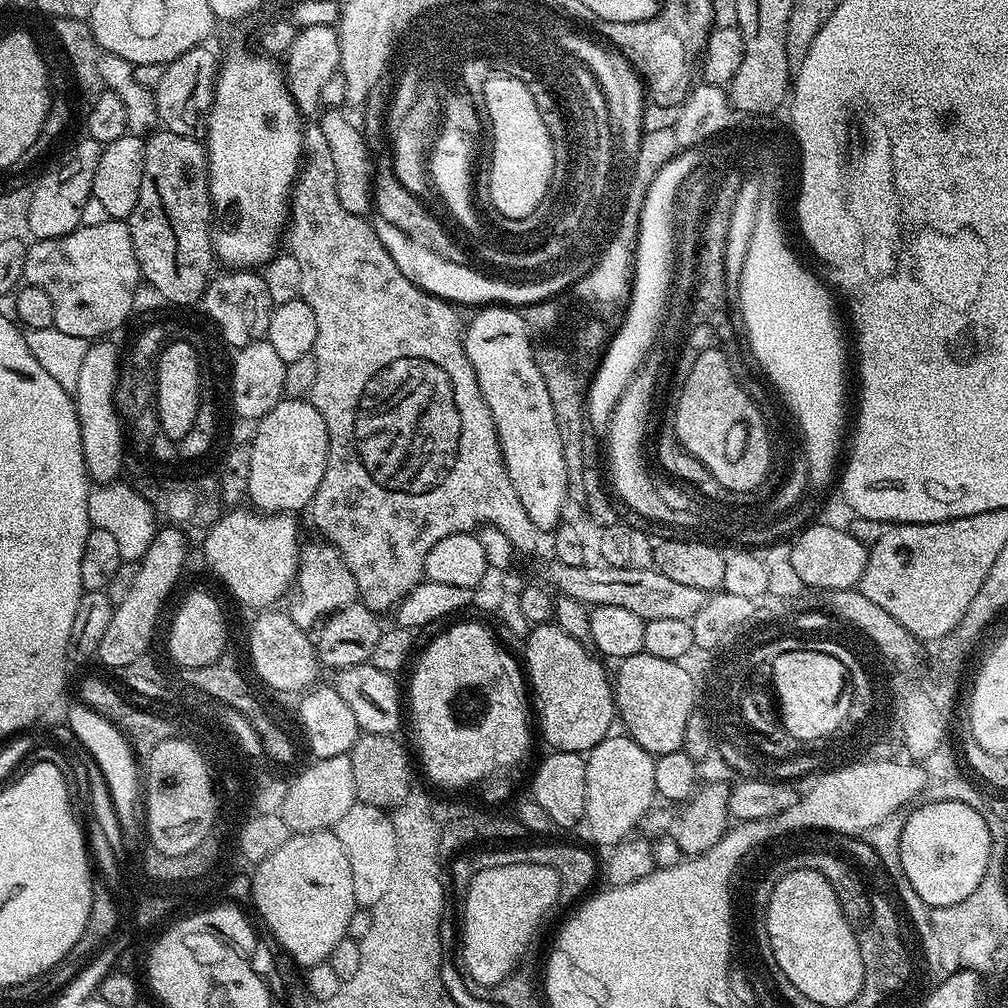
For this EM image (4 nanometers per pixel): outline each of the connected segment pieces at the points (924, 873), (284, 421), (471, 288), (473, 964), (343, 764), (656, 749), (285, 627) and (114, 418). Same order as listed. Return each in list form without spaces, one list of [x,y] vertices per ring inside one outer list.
[[[940,800],[934,801],[932,803],[921,803],[921,808],[916,808],[907,813],[907,820],[905,822],[905,830],[901,834],[901,854],[902,854],[902,863],[904,870],[906,870],[906,876],[910,878],[910,883],[913,886],[914,890],[917,892],[918,896],[923,899],[924,902],[929,903],[930,906],[942,906],[948,901],[959,900],[962,896],[965,896],[965,893],[971,892],[973,885],[976,884],[976,881],[980,879],[980,872],[983,872],[984,869],[984,859],[987,855],[988,845],[991,844],[991,838],[993,833],[991,829],[986,826],[986,822],[983,820],[978,809],[974,809],[969,805],[966,805],[958,800]]]
[[[307,399],[279,400],[274,410],[266,413],[256,421],[256,432],[250,436],[250,482],[248,483],[247,499],[253,509],[266,513],[283,512],[300,514],[312,503],[318,490],[318,482],[322,482],[322,474],[326,470],[328,457],[328,435],[326,422],[322,422],[322,414]]]
[[[377,214],[371,217],[370,223],[374,234],[378,234],[378,242],[382,242],[386,254],[390,254],[390,258],[394,258],[398,270],[402,270],[402,274],[406,274],[406,278],[410,278],[410,282],[414,282],[422,290],[426,290],[431,296],[436,296],[440,300],[447,300],[456,306],[476,303],[479,305],[481,303],[481,301],[479,302],[480,292],[485,292],[483,301],[485,305],[527,306],[538,304],[541,300],[547,300],[549,296],[552,296],[552,288],[548,288],[548,283],[531,288],[515,287],[511,278],[499,280],[496,276],[487,276],[484,272],[475,272],[470,266],[471,263],[450,262],[442,254],[438,254],[433,248],[429,248],[427,243],[398,230],[397,226],[392,225],[386,218]]]
[[[515,864],[514,866],[494,866],[493,868],[487,868],[481,872],[475,873],[471,877],[473,880],[468,884],[468,893],[464,896],[464,916],[462,912],[462,932],[464,928],[464,960],[462,956],[462,968],[466,973],[468,980],[478,982],[482,986],[489,988],[494,986],[498,982],[502,982],[506,977],[512,975],[517,971],[520,959],[524,956],[524,951],[528,948],[528,943],[532,940],[532,935],[540,928],[540,923],[544,920],[544,915],[555,906],[556,900],[561,899],[562,893],[560,891],[560,879],[558,874],[554,870],[550,870],[550,866],[538,866],[537,864]]]
[[[348,755],[330,758],[313,768],[304,766],[296,777],[288,780],[289,789],[282,804],[280,816],[288,823],[289,829],[296,834],[320,834],[331,829],[358,801],[354,790],[354,774]]]
[[[644,651],[623,657],[619,664],[620,669],[614,672],[614,695],[619,723],[624,723],[623,731],[653,757],[681,751],[692,703],[693,674],[683,668],[683,663],[654,658],[654,654]]]
[[[280,608],[259,611],[250,628],[248,648],[257,676],[270,688],[280,692],[302,694],[316,683],[320,663],[316,656],[315,641],[300,628],[289,613]]]
[[[108,342],[89,343],[86,359],[82,361],[82,370],[78,374],[78,386],[74,393],[76,405],[76,417],[80,427],[82,438],[82,454],[84,464],[88,468],[89,477],[96,484],[110,484],[117,479],[120,467],[124,464],[124,428],[120,425],[120,416],[116,413],[118,407],[118,389],[116,390],[116,379],[120,376],[120,352]]]

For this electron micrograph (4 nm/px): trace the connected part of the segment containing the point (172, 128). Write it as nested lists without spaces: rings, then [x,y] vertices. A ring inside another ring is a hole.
[[[204,44],[180,54],[178,58],[165,65],[161,81],[153,89],[158,121],[165,131],[183,136],[196,134],[199,122],[201,125],[203,117],[212,107],[219,65],[218,56],[216,60],[215,54]],[[201,85],[202,88],[198,89]]]

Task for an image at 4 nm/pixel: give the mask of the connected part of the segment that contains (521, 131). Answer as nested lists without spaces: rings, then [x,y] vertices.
[[[491,75],[485,82],[484,98],[492,136],[496,140],[488,169],[490,198],[496,196],[493,206],[504,208],[507,216],[525,216],[532,212],[536,200],[542,199],[544,184],[548,184],[554,160],[550,133],[530,92],[518,78]]]

